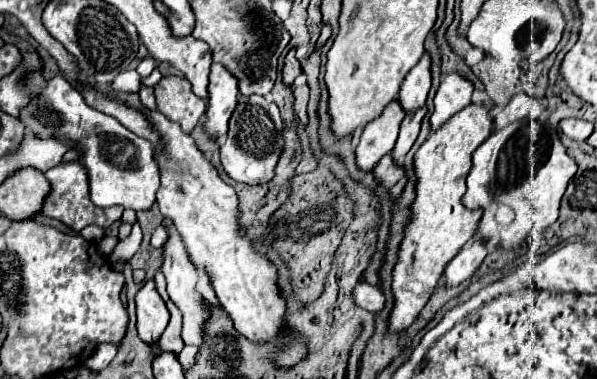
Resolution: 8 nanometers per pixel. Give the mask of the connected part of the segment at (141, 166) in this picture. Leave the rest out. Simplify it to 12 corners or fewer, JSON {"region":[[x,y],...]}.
{"region":[[63,74],[19,120],[79,150],[91,202],[147,210],[153,144],[89,106]]}

